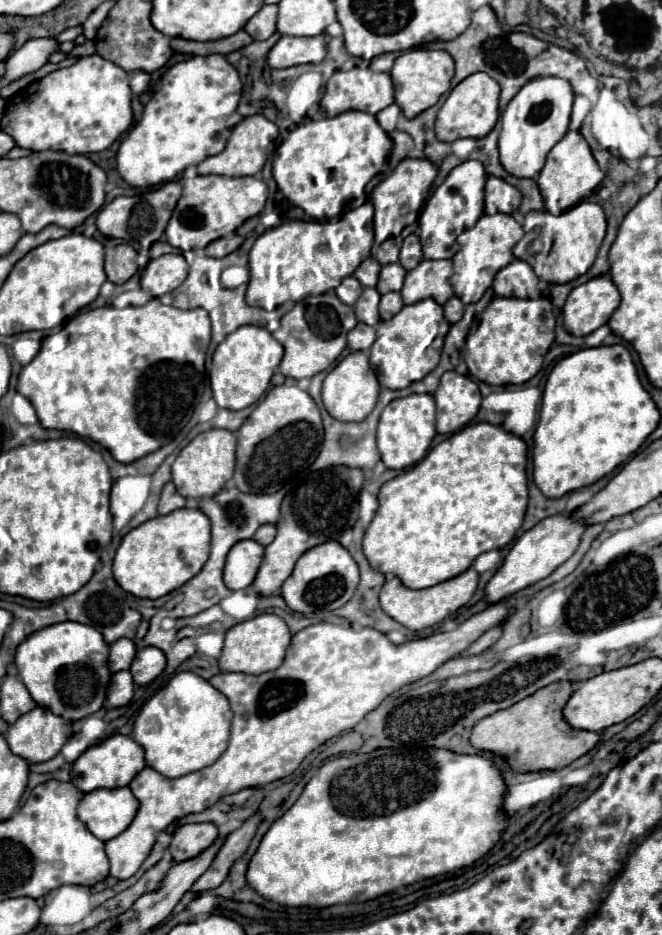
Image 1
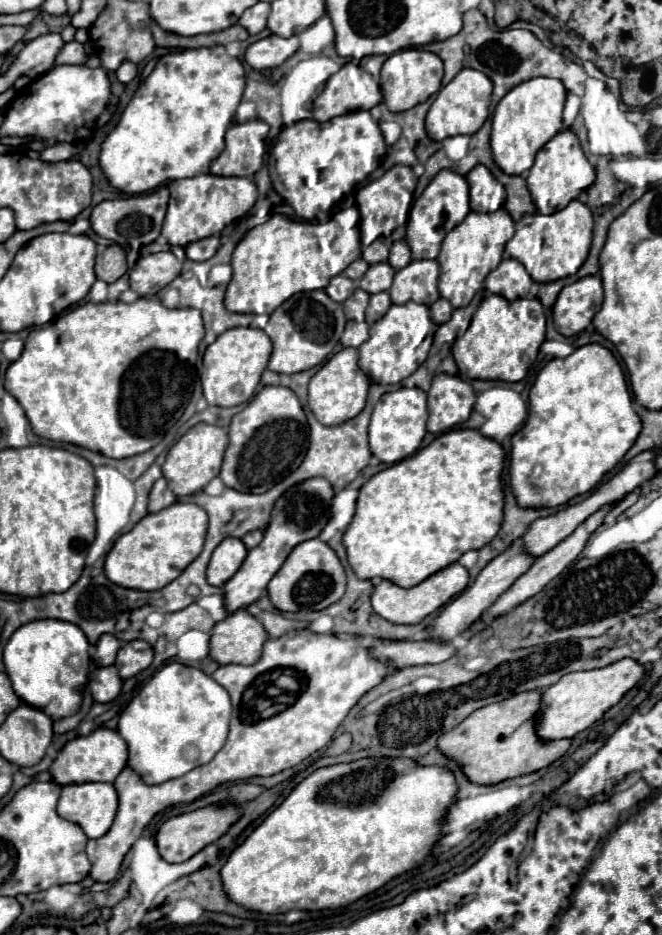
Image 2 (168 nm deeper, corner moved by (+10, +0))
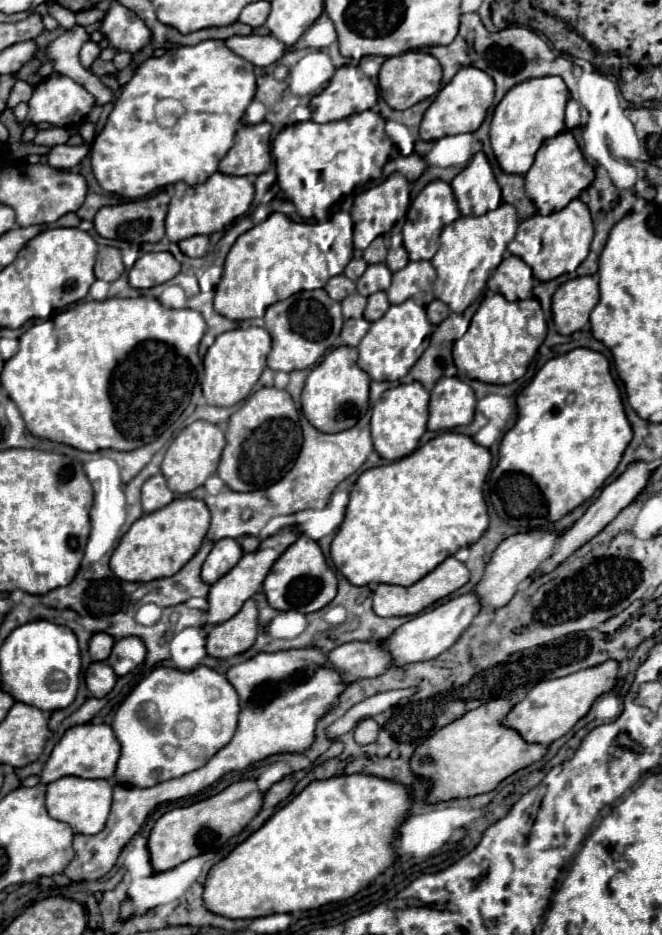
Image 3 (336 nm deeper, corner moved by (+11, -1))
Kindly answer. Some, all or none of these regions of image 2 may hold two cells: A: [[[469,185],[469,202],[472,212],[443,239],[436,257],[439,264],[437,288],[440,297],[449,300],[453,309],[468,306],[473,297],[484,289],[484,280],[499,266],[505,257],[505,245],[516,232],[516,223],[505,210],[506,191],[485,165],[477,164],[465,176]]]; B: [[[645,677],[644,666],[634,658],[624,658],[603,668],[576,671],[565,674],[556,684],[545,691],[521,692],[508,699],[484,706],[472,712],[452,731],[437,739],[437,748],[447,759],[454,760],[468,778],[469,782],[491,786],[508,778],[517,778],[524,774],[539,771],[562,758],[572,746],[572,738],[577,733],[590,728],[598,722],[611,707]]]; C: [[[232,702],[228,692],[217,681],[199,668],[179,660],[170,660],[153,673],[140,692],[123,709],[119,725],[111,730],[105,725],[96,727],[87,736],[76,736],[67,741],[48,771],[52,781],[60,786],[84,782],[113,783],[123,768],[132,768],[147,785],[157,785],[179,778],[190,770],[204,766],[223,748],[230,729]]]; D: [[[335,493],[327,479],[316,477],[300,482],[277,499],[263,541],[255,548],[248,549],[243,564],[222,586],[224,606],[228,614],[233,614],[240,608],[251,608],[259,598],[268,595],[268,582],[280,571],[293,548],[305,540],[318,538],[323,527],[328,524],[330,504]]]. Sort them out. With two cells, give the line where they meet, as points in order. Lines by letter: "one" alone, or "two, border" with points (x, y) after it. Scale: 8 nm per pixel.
A: two, border (503, 207), (501, 206), (490, 212), (472, 212)
B: two, border (541, 692), (539, 711), (535, 718), (535, 732), (547, 740), (570, 739)
C: two, border (116, 730), (126, 743), (127, 766)
D: one

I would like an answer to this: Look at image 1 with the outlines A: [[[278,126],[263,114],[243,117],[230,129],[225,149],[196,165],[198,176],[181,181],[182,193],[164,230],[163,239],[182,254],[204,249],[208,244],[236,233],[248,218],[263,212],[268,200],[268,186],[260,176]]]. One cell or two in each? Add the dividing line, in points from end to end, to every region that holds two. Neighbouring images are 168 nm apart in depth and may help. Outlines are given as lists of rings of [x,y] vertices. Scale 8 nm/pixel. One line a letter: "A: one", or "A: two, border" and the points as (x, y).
A: two, border (259, 174), (234, 176), (208, 173), (198, 175)

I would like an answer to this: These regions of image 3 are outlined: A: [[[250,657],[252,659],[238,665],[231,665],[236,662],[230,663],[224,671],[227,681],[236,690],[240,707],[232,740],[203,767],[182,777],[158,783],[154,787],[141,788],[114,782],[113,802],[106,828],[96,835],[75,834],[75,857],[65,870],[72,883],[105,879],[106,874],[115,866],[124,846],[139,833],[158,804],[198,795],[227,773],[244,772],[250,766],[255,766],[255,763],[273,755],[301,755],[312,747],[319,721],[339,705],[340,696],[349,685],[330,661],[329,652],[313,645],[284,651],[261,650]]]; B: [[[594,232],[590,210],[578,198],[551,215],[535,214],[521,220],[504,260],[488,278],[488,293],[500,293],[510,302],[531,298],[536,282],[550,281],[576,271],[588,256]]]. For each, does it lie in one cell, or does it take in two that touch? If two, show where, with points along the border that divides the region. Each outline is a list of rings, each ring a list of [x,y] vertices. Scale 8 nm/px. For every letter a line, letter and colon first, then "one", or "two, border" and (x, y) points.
A: one
B: two, border (507, 253), (515, 254), (531, 270), (536, 281)

